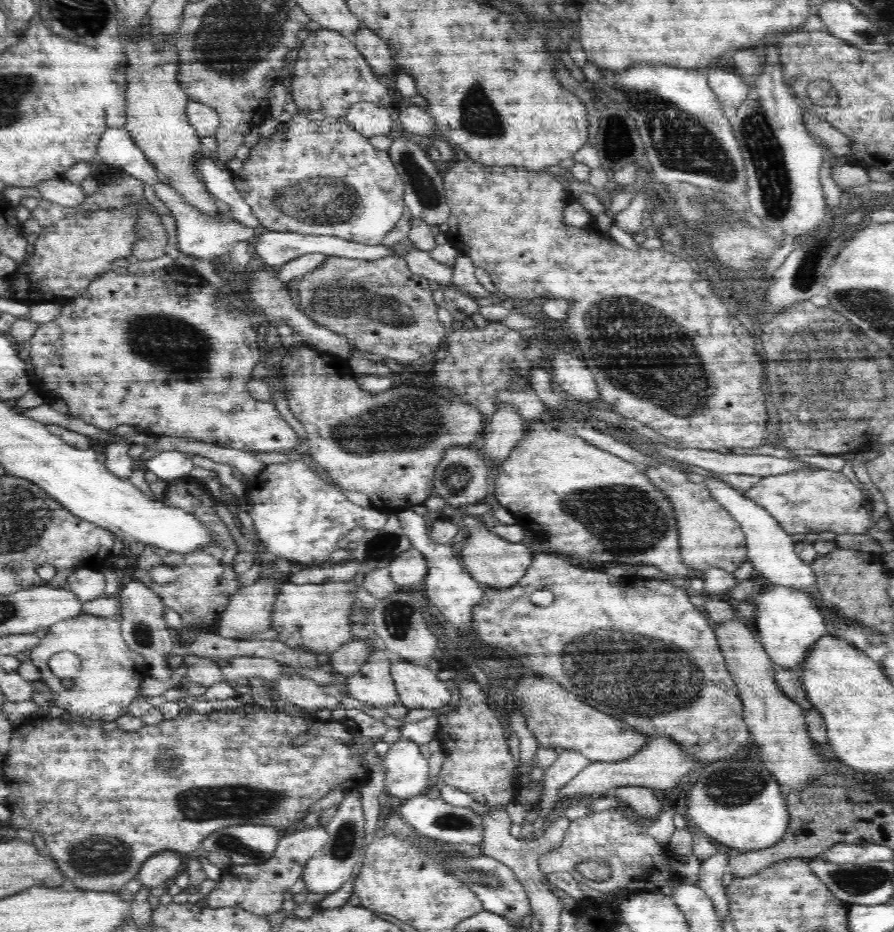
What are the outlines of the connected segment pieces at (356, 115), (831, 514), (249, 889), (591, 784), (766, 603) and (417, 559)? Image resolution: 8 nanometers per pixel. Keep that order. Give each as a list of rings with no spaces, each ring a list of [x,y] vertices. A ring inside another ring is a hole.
[[[373,102],[353,104],[344,117],[347,123],[362,136],[386,135],[392,128],[392,107],[378,106]]]
[[[805,467],[794,472],[778,473],[776,476],[761,477],[752,488],[742,489],[739,494],[768,511],[780,526],[790,534],[808,534],[824,531],[839,534],[862,534],[872,526],[873,505],[864,498],[862,491],[841,471]]]
[[[325,827],[305,828],[298,834],[286,835],[280,838],[278,844],[267,860],[259,864],[231,864],[228,870],[224,870],[220,886],[208,894],[208,906],[210,908],[222,908],[224,905],[240,908],[254,914],[272,914],[280,912],[280,906],[284,902],[284,890],[292,888],[296,880],[300,879],[304,866],[313,855],[323,848],[328,842],[329,834]]]
[[[652,740],[642,752],[636,756],[624,758],[622,761],[595,761],[584,768],[568,785],[559,790],[562,798],[580,796],[580,794],[603,794],[606,790],[618,789],[624,786],[642,786],[648,789],[667,790],[681,784],[683,777],[703,766],[690,756],[682,756],[674,744],[666,744],[666,740]],[[688,758],[688,760],[686,760]]]
[[[777,584],[770,586],[758,598],[758,620],[756,620],[757,638],[771,658],[773,664],[779,664],[786,670],[795,670],[803,656],[820,636],[828,633],[825,615],[817,605],[816,597],[800,587]]]
[[[414,548],[400,554],[388,567],[390,576],[398,588],[412,586],[412,584],[424,580],[428,574],[426,557]]]

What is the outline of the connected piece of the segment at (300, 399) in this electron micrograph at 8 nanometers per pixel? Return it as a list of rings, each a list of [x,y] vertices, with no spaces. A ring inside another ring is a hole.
[[[305,344],[292,346],[283,356],[280,366],[288,407],[294,418],[303,424],[307,436],[310,436],[310,456],[327,472],[329,478],[346,490],[366,494],[372,506],[382,512],[394,515],[424,504],[433,487],[435,467],[444,454],[450,448],[472,446],[476,440],[484,439],[489,429],[485,414],[471,402],[464,402],[462,398],[444,400],[426,388],[410,388],[406,384],[386,394],[366,392],[360,388],[356,377],[336,376],[335,367],[327,360],[320,360],[328,356],[328,353],[316,351]]]

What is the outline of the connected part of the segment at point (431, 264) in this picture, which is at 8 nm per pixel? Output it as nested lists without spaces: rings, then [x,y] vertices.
[[[413,248],[404,254],[403,257],[405,258],[408,269],[413,274],[422,276],[428,281],[434,281],[440,286],[448,286],[451,284],[453,268],[439,264],[438,261],[430,258],[427,251]]]

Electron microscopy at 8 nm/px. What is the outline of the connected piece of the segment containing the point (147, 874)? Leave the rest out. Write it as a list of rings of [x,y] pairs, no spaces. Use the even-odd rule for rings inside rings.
[[[162,851],[152,855],[141,866],[135,879],[142,883],[142,887],[159,891],[162,884],[180,873],[184,864],[182,855],[176,851]]]

